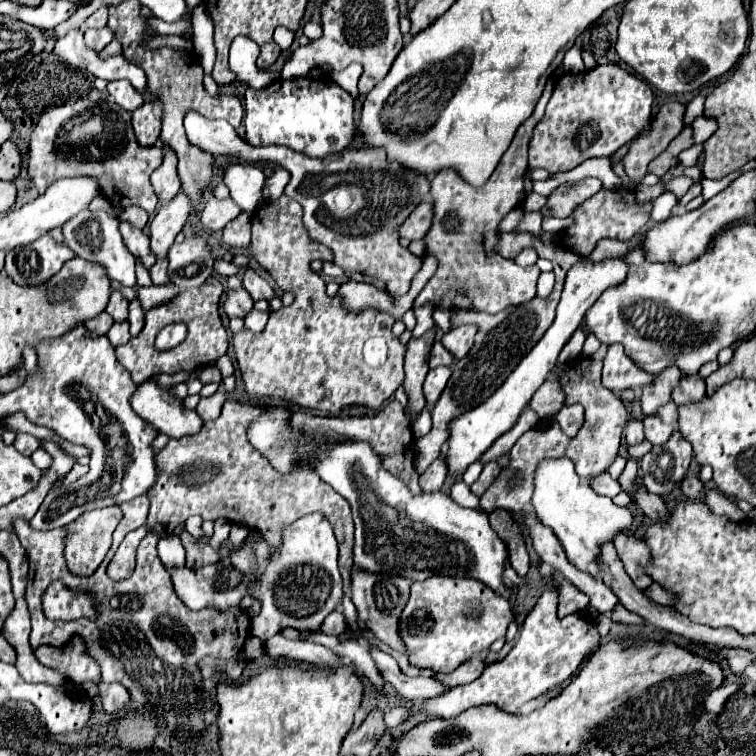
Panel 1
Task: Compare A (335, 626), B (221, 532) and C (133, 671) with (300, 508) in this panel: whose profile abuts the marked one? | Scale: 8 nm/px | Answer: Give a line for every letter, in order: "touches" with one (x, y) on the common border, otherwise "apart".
A: touches (346, 622)
B: touches (224, 519)
C: touches (137, 547)

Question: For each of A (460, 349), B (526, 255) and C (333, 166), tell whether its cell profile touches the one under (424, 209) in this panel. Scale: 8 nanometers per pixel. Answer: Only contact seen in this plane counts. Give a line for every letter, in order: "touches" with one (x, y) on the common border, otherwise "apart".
A: apart
B: apart
C: touches (407, 217)

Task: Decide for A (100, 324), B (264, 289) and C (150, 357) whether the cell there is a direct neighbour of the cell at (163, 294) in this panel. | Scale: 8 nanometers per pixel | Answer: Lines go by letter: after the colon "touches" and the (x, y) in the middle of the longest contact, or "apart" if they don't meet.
A: apart
B: apart
C: touches (164, 302)

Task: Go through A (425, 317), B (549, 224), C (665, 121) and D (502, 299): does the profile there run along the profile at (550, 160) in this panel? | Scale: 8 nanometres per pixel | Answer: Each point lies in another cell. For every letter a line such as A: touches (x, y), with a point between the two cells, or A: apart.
A: apart
B: apart
C: touches (644, 132)
D: touches (538, 123)

